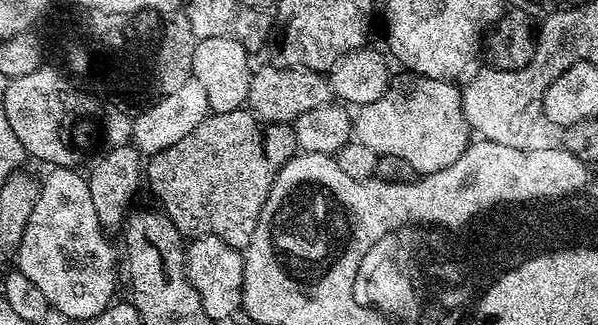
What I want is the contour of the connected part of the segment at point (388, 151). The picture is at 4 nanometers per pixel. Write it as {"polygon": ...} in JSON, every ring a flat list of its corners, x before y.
{"polygon":[[406,77,402,84,391,86,376,101,372,101,367,107,361,108,353,120,353,134,357,142,363,143,380,155,392,157,404,157,408,165,412,165,415,173,430,175,434,171,444,169,452,165,452,161,466,152,472,139,470,126,466,124,466,118,462,112,462,93,449,79,424,79,421,77]]}

